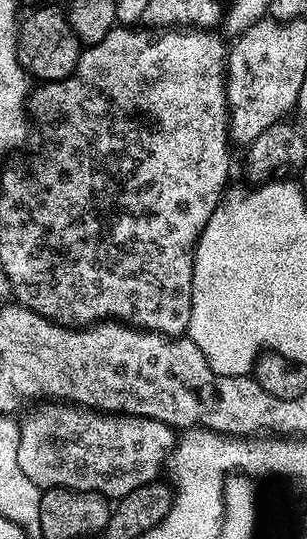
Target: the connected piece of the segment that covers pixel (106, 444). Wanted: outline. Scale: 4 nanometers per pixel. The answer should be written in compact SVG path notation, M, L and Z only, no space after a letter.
M47 405L44 407L47 407L44 411L37 412L36 415L25 421L22 420L19 428L19 444L17 445L17 465L21 465L21 473L25 473L25 477L29 477L29 481L36 483L40 489L64 487L70 491L92 491L94 495L101 495L108 501L118 501L124 499L129 493L133 493L133 489L141 489L141 485L156 482L162 476L159 475L162 471L164 474L177 444L176 428L165 425L156 419L142 419L139 415L113 415L110 413L98 415L86 409L74 409L61 405Z

